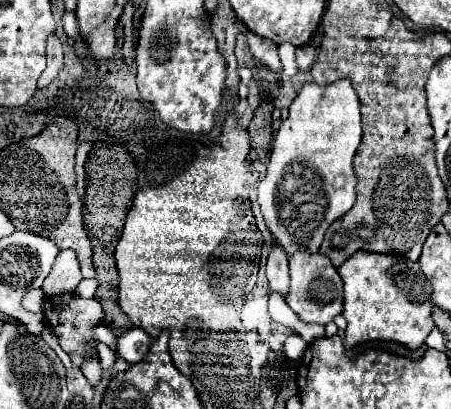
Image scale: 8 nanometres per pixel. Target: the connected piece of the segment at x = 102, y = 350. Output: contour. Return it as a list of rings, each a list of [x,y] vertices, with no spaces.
[[[98,343],[96,351],[98,351],[98,355],[100,355],[102,369],[112,369],[112,363],[114,363],[114,357],[116,357],[114,351],[112,351],[108,345],[104,345],[104,343]]]

